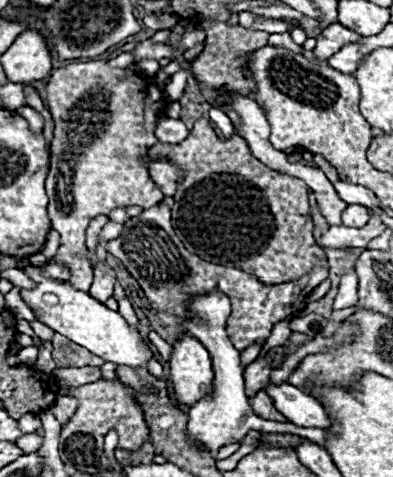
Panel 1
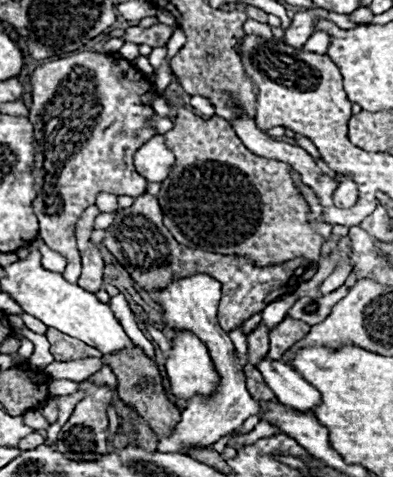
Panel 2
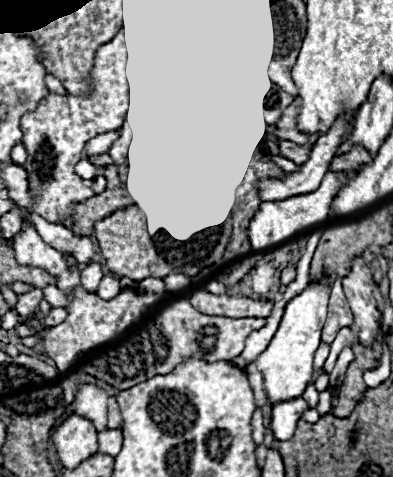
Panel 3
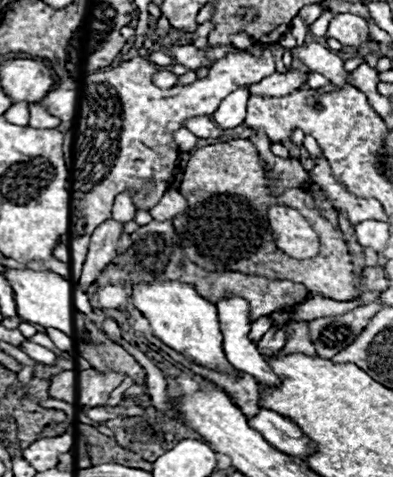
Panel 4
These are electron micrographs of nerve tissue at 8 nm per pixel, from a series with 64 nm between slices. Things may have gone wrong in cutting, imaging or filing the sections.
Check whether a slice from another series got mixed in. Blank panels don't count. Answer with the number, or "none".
none

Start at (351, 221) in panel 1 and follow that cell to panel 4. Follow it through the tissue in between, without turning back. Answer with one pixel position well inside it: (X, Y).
(371, 235)

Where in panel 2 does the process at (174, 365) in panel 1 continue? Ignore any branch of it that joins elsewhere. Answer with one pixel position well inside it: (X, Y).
(193, 373)

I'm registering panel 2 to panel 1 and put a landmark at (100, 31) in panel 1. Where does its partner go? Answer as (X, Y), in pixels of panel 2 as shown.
(76, 25)

